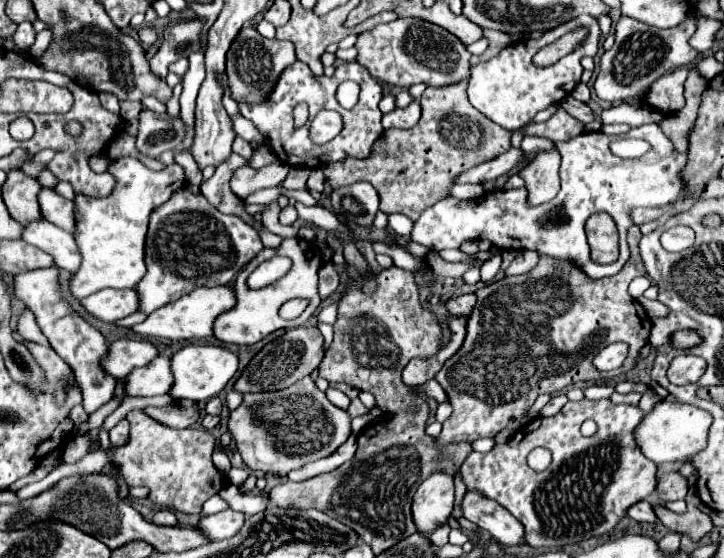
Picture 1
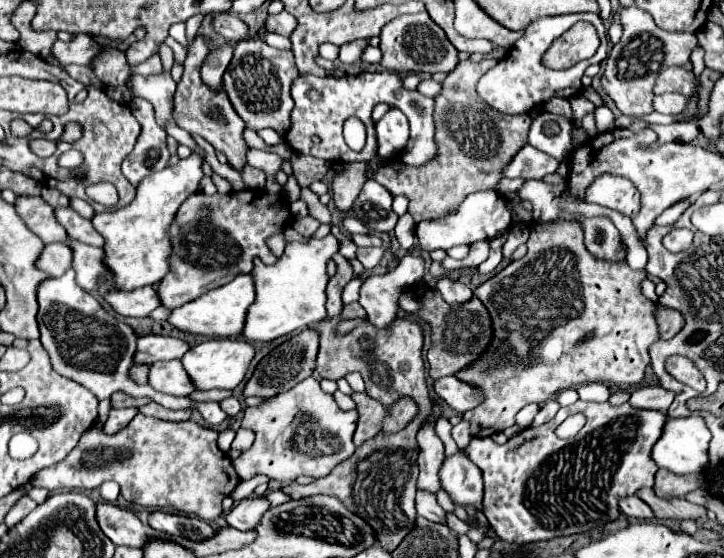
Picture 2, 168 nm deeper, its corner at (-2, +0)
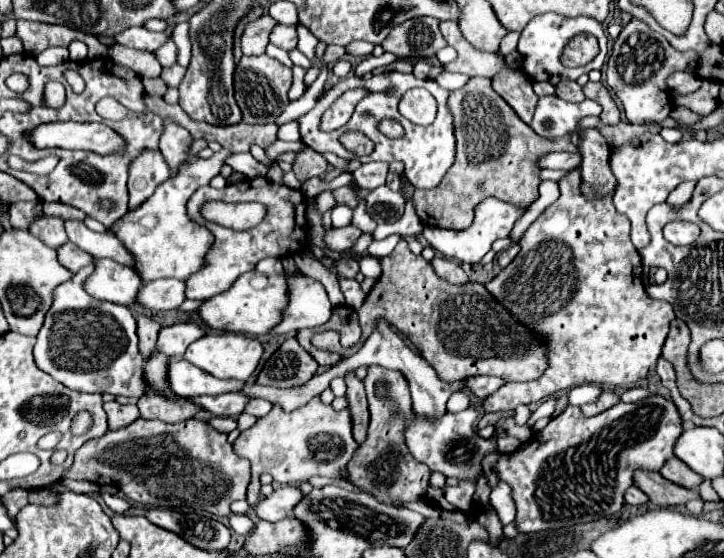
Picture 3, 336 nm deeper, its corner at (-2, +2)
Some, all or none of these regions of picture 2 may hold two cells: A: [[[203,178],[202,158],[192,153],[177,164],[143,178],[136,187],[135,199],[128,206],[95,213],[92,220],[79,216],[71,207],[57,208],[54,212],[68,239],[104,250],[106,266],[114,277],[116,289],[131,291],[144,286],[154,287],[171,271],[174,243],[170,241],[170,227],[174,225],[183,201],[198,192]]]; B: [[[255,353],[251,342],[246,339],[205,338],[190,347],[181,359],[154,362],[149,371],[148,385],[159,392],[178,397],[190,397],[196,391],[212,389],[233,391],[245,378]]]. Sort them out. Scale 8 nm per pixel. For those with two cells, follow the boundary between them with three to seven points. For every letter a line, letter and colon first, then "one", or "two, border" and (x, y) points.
A: two, border (91, 220), (90, 222), (104, 240), (103, 247)
B: two, border (180, 359), (190, 380), (198, 390)

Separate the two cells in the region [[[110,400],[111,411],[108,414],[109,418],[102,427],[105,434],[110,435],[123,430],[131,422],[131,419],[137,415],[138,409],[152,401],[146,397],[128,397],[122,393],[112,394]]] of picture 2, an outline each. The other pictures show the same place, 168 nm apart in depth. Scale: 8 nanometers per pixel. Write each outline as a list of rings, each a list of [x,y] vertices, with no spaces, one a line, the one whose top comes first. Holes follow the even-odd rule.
[[[122,393],[112,394],[110,400],[111,400],[110,405],[112,408],[136,407],[138,409],[141,406],[148,404],[148,402],[152,401],[151,399],[146,397],[140,398],[128,397],[126,396],[126,394]]]
[[[125,407],[125,408],[112,408],[109,412],[107,422],[103,424],[103,431],[105,434],[117,434],[120,430],[123,430],[131,419],[138,413],[138,408],[136,407]]]

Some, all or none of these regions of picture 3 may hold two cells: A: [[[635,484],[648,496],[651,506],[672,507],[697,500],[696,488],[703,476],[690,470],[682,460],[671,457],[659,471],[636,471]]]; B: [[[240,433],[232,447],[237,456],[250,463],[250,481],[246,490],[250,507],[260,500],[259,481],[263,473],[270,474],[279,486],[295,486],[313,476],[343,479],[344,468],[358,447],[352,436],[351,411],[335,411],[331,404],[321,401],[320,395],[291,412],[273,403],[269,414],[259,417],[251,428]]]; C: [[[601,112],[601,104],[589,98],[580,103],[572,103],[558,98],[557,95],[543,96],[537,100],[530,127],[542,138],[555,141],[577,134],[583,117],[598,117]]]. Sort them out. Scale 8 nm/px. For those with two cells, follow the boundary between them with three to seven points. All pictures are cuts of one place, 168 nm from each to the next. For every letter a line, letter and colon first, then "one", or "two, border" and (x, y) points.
A: two, border (658, 472), (672, 483), (693, 489)
B: one
C: one

